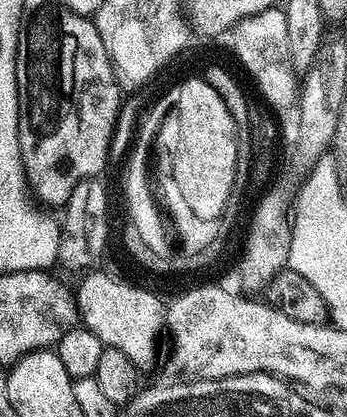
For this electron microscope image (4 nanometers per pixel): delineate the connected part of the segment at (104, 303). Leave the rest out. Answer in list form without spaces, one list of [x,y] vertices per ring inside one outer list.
[[[95,268],[84,273],[80,277],[84,278],[79,282],[79,291],[76,289],[73,294],[75,305],[79,307],[82,325],[93,331],[103,341],[104,346],[112,346],[125,352],[125,356],[129,356],[129,360],[133,360],[135,366],[146,368],[153,365],[159,333],[164,333],[165,330],[165,302],[162,302],[153,291],[146,290],[143,286],[134,286],[131,282],[122,282],[121,279],[114,278],[113,275],[99,269]]]

